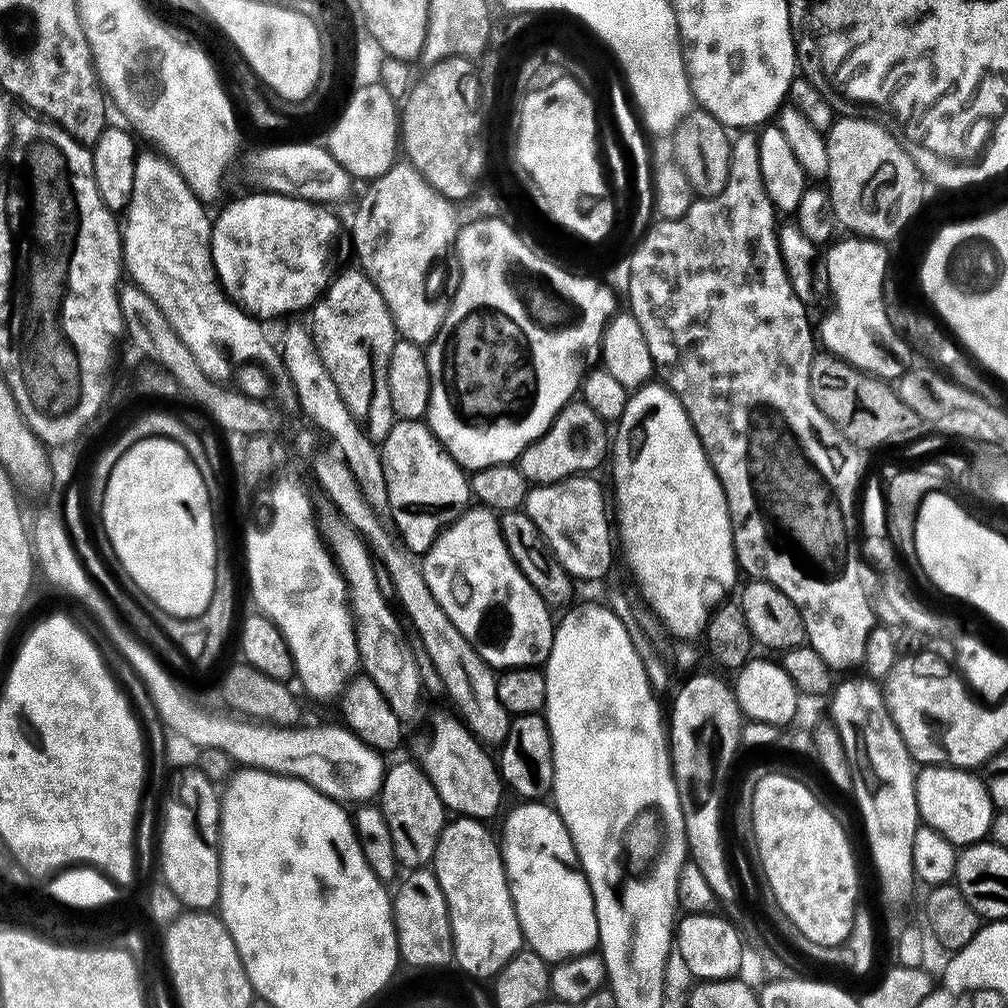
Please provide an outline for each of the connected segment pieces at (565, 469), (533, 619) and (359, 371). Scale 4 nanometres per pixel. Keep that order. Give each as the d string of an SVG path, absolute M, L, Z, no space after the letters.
M570 402L558 413L552 424L520 456L518 467L527 478L529 485L553 484L571 476L583 476L595 473L600 463L610 456L610 428L590 406L583 402Z
M483 506L469 507L467 512L462 513L454 523L449 524L439 536L436 537L435 544L423 553L422 571L426 578L426 586L430 586L430 594L434 594L434 598L438 602L438 606L442 606L442 610L446 614L446 618L450 618L450 622L454 622L454 626L458 626L458 630L466 639L472 643L474 650L493 670L507 670L510 668L526 668L529 666L543 665L550 654L550 646L552 645L552 633L554 631L554 616L550 613L549 605L544 603L544 599L538 594L538 590L534 590L534 586L530 586L530 582L522 574L522 570L514 562L514 558L510 554L507 542L504 541L504 533L500 531L500 522L497 513L491 508Z
M363 270L344 272L333 279L327 290L317 299L311 309L313 324L310 324L312 340L318 354L334 382L342 402L346 406L366 404L368 396L376 396L372 404L372 429L367 434L374 442L382 442L390 434L394 413L390 402L390 390L374 390L374 360L376 366L386 366L398 339L390 310L371 278Z

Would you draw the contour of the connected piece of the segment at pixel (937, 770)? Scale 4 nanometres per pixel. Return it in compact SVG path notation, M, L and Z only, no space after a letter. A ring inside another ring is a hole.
M924 766L916 773L916 805L920 811L921 821L957 846L979 844L992 831L994 817L992 799L988 793L987 783L983 779L979 780L976 775L975 771L966 768L947 766Z

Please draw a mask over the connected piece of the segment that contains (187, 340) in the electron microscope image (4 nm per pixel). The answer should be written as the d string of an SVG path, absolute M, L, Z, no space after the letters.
M159 154L137 155L134 186L123 217L125 220L122 220L122 260L126 265L127 277L128 274L130 276L129 281L158 305L204 374L212 381L224 384L233 377L235 366L255 363L261 367L268 356L279 356L281 351L276 344L272 344L265 330L256 325L259 324L257 319L233 303L221 287L212 266L212 220L210 212L208 216L203 207L207 208L200 197L192 192L184 175L169 160Z

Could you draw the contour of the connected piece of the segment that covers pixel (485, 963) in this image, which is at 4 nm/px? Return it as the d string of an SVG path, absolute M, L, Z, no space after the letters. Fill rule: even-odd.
M456 816L449 819L440 835L440 845L432 855L431 871L436 873L442 886L442 894L448 903L448 912L455 920L456 946L459 949L462 968L470 972L489 973L501 964L510 962L521 951L524 936L520 932L520 923L514 910L512 895L508 889L508 872L504 868L501 845L492 837L489 825L470 816Z

